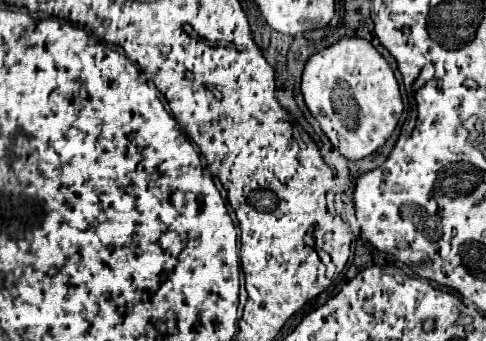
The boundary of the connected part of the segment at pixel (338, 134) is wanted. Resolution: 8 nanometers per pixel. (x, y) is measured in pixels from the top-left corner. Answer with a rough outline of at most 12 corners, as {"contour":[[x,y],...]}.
{"contour":[[362,38],[310,56],[302,94],[346,160],[374,154],[404,104]]}

